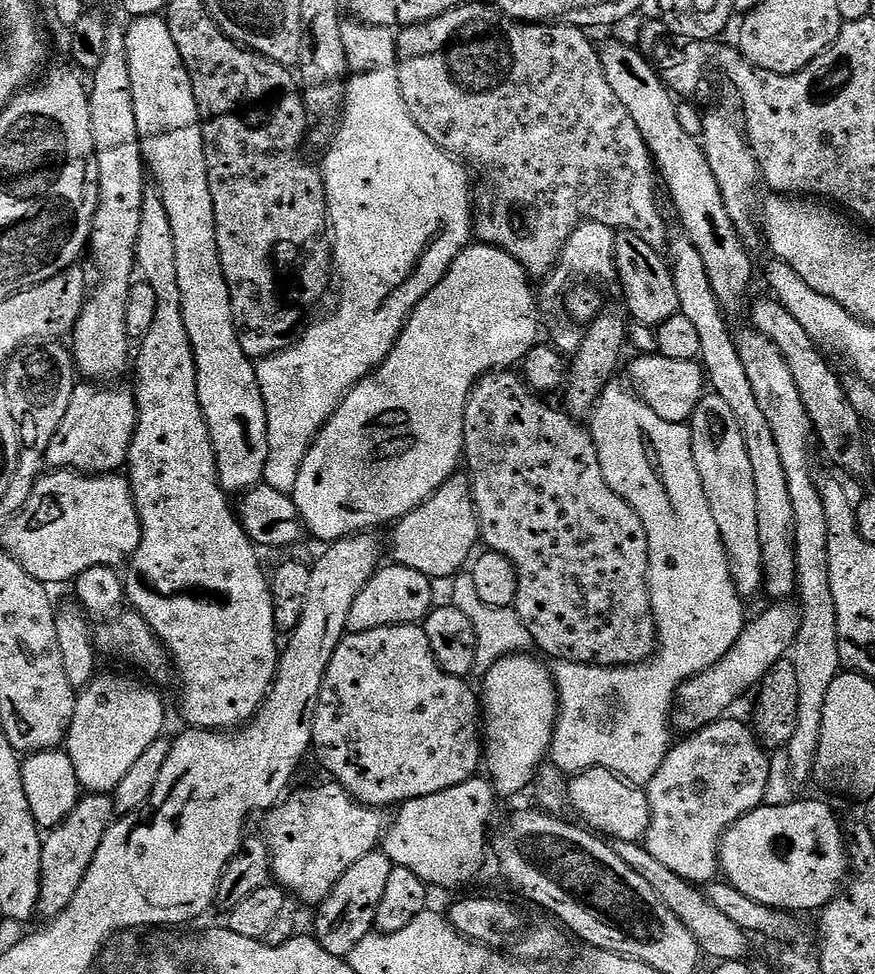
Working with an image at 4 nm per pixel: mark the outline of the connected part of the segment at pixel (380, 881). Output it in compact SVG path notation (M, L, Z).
M380 850L366 854L366 858L354 862L354 866L342 874L332 893L319 905L317 912L320 913L316 912L314 916L314 939L330 954L347 957L348 951L358 946L358 942L362 942L362 938L373 931L376 908L388 881L384 877L384 864L387 860Z

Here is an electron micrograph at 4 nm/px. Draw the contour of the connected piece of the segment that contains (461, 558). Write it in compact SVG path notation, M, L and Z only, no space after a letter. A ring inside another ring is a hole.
M464 478L446 481L425 504L419 504L413 512L395 521L393 528L396 529L392 532L392 556L404 567L401 569L429 578L457 575L480 540L469 481Z

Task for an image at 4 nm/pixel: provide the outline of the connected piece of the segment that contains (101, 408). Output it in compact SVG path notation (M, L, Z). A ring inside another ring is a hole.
M92 382L77 383L70 398L69 409L48 446L46 464L52 470L71 470L85 474L115 473L127 465L128 451L135 433L136 398L129 389L127 392L124 388L112 388L107 392L104 386L97 386Z

